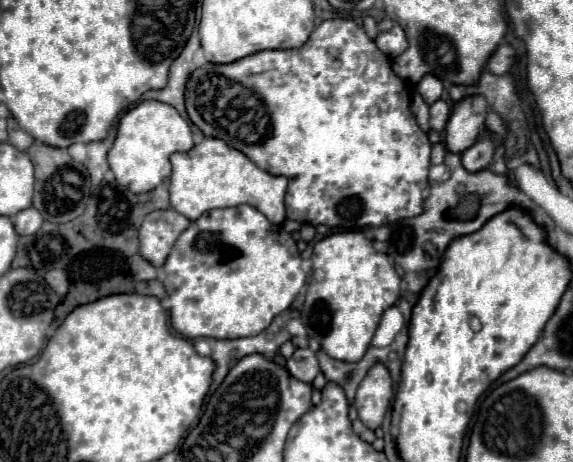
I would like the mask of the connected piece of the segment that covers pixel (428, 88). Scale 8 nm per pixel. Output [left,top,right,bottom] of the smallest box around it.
[416,76,442,104]

